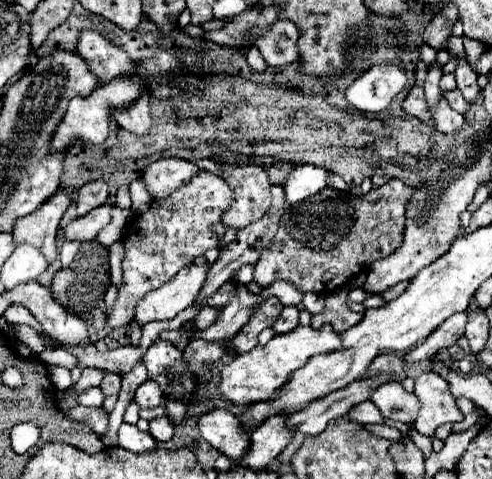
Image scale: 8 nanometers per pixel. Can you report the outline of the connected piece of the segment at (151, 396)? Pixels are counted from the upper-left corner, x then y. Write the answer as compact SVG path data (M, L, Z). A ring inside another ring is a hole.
M147 379L145 385L139 385L139 389L135 391L135 403L141 409L149 409L149 407L159 407L163 403L163 391L159 389L157 381Z

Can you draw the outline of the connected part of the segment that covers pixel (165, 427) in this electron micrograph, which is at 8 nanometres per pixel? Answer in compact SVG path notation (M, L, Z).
M155 417L149 421L149 433L157 441L169 441L173 437L173 425L167 417Z

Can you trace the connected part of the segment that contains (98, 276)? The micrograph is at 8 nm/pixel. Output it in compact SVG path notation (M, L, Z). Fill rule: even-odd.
M87 241L81 245L77 257L73 259L73 265L61 269L55 273L51 283L51 293L59 305L63 305L71 313L89 311L97 305L97 299L103 299L107 287L111 285L109 279L109 257L107 247L99 245L97 241Z

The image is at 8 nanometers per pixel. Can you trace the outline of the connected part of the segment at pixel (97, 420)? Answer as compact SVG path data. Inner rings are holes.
M78 405L63 413L76 422L87 424L99 437L107 431L107 413L102 407Z

